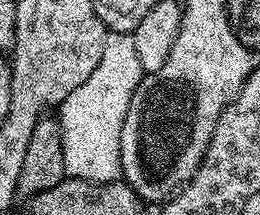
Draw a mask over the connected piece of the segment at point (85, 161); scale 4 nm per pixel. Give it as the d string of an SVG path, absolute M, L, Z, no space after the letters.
M107 34L104 57L100 57L100 65L92 69L92 77L88 77L88 81L84 81L80 89L72 89L72 93L68 93L68 97L56 111L56 118L62 130L67 176L96 183L112 182L121 176L120 133L124 129L124 117L128 117L128 105L132 105L132 93L136 93L143 74L132 34Z

